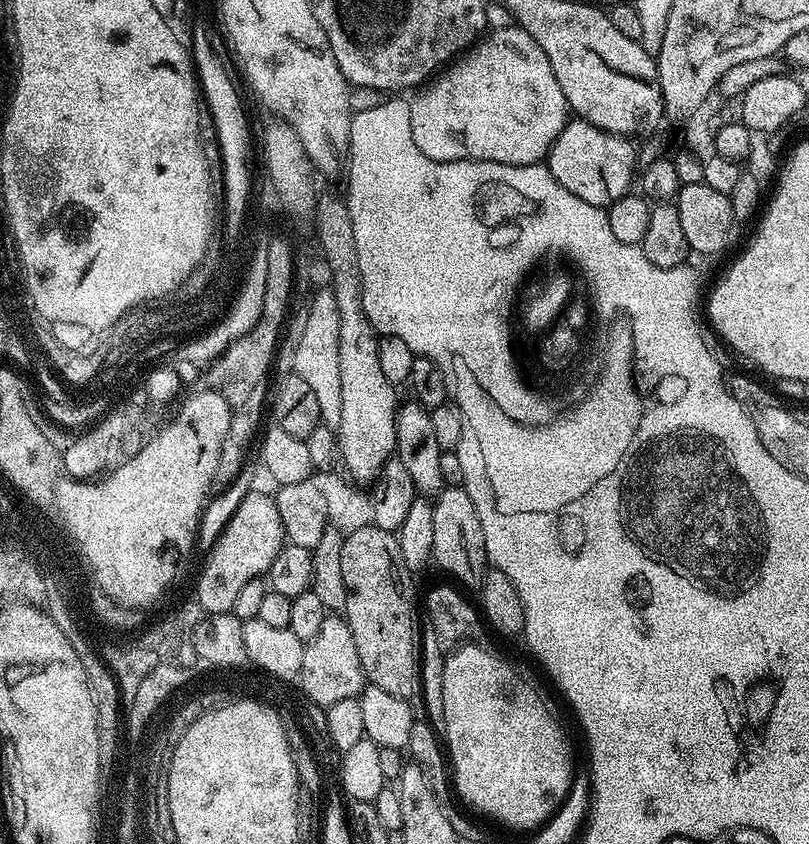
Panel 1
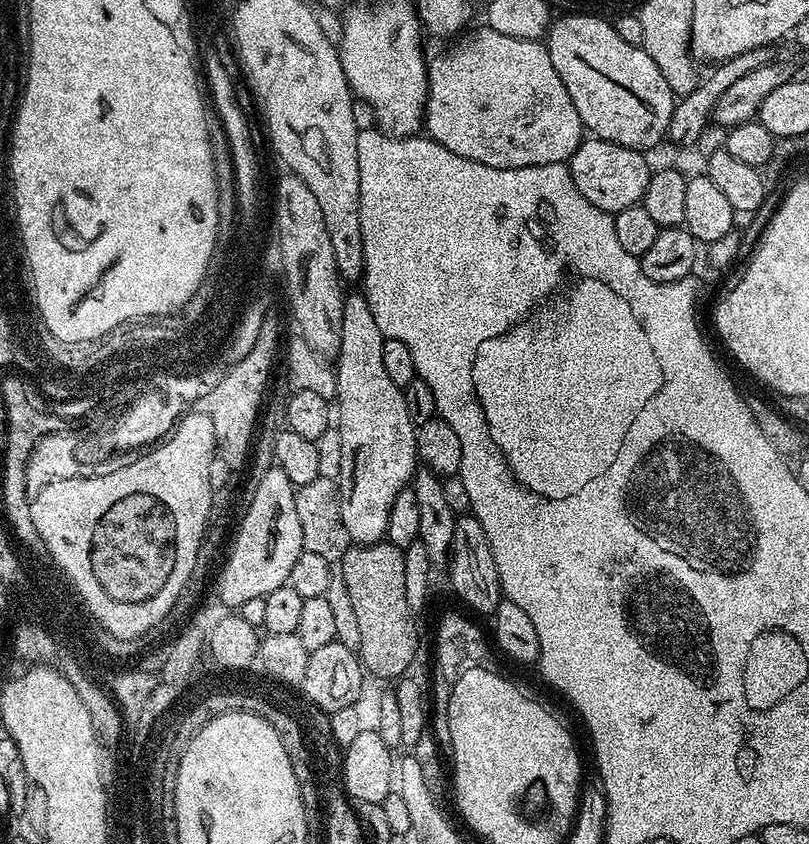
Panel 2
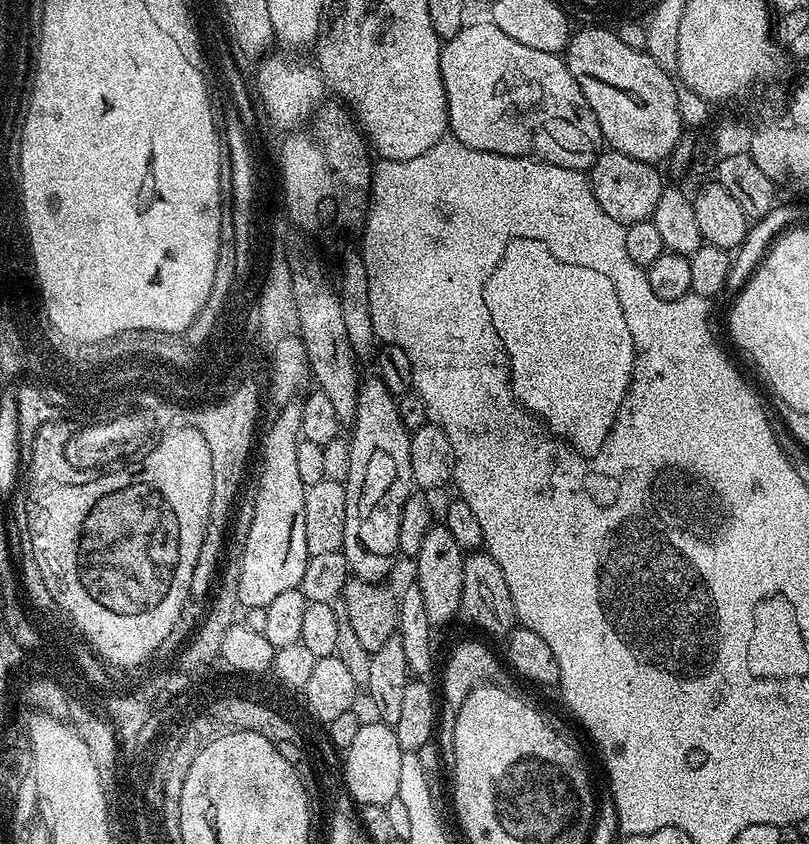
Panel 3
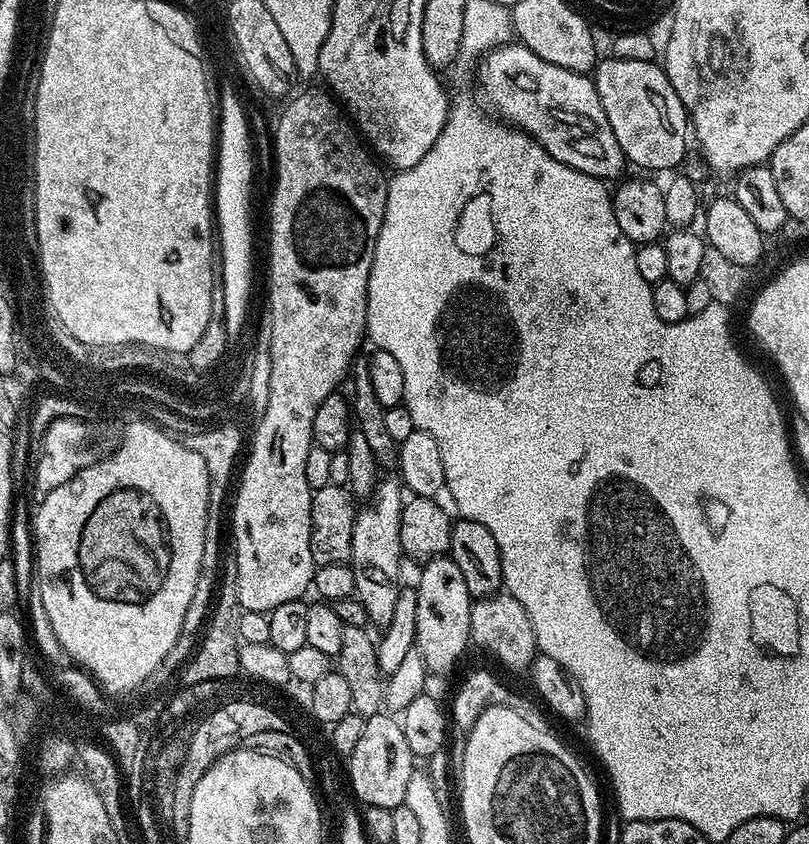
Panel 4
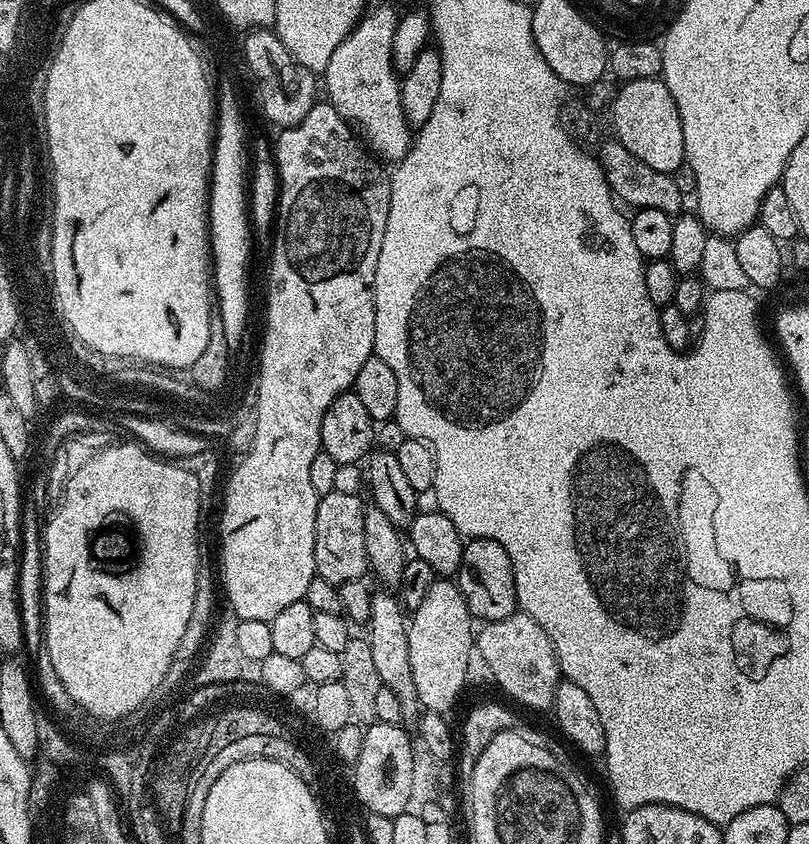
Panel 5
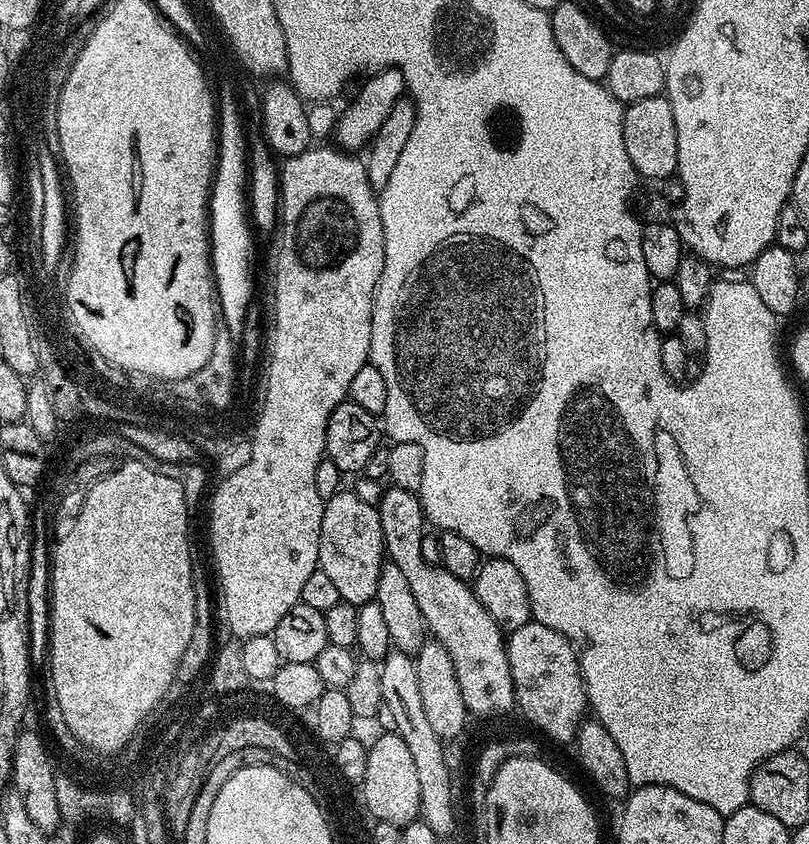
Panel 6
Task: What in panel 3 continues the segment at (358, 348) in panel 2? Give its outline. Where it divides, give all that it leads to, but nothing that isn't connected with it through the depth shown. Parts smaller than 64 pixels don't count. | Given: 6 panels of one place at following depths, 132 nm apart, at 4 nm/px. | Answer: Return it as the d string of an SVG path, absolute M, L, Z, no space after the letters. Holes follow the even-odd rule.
M372 374L368 380L365 379L360 386L360 393L356 398L356 416L352 419L350 431L352 436L348 440L350 446L350 474L344 480L344 489L346 490L346 534L342 534L342 542L344 557L348 563L348 571L352 576L357 576L363 580L374 580L377 582L387 581L387 576L392 572L392 559L397 559L400 547L398 546L398 522L402 522L402 506L406 506L406 498L412 495L414 485L412 483L412 471L410 470L410 442L412 441L408 427L402 422L402 418L398 414L398 406L396 405L397 397L390 394L390 390L386 390L386 386L380 380L380 377Z

